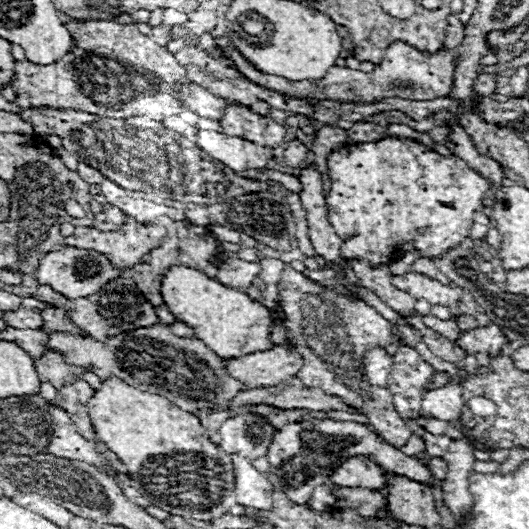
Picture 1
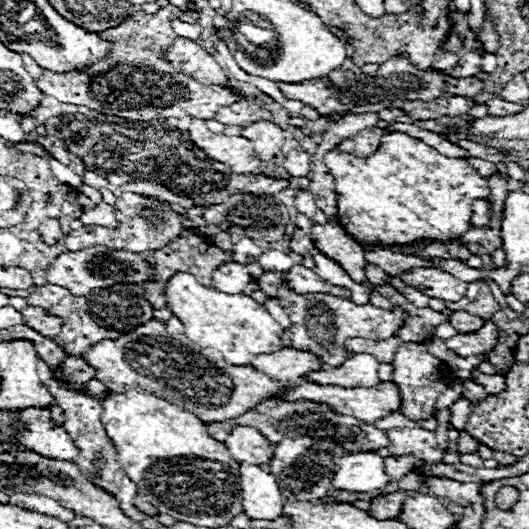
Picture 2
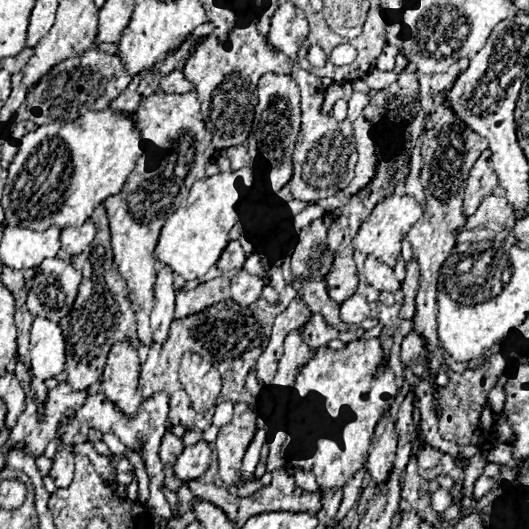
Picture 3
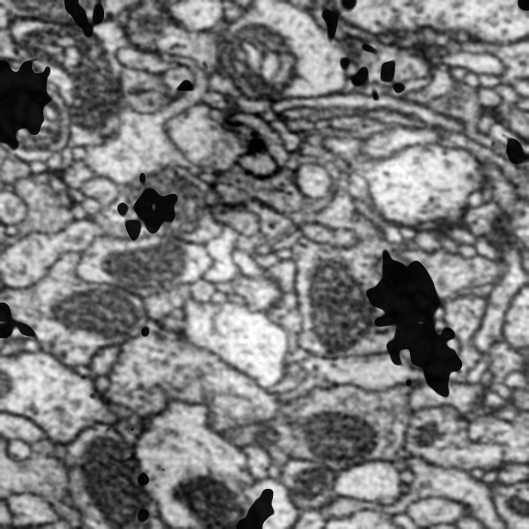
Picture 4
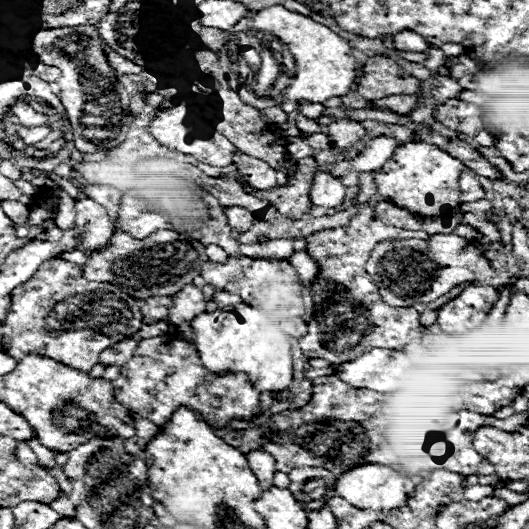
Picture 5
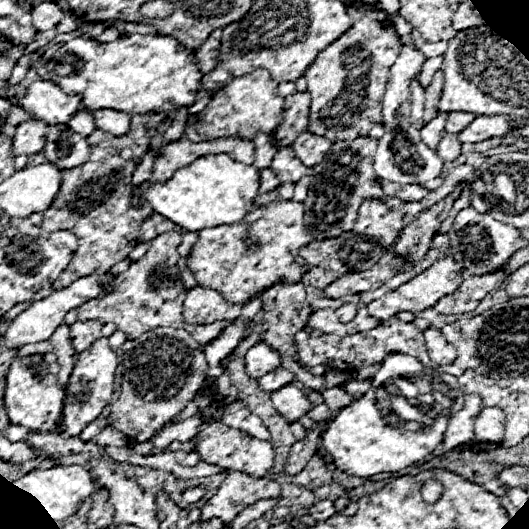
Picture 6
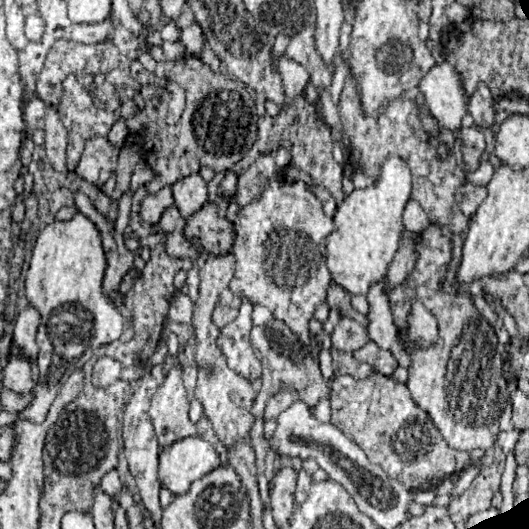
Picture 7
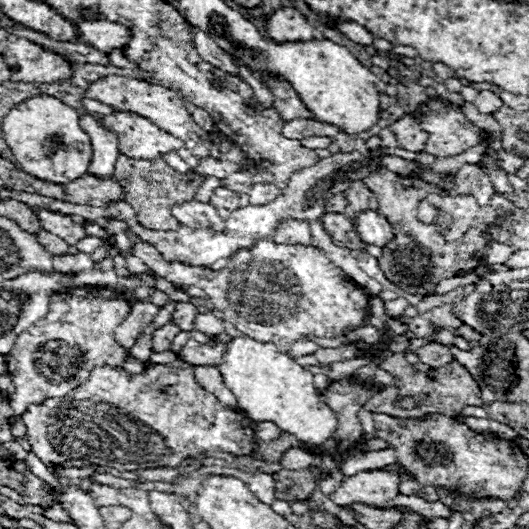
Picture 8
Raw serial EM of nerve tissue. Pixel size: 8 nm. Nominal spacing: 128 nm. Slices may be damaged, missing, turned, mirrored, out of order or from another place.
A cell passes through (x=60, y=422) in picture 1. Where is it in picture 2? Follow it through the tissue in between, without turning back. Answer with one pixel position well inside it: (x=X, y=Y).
(x=40, y=436)

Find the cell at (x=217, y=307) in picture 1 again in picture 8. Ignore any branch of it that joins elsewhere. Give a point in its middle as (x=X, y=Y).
(x=269, y=386)

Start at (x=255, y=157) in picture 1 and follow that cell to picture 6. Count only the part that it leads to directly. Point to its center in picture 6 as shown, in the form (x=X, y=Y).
(x=440, y=279)

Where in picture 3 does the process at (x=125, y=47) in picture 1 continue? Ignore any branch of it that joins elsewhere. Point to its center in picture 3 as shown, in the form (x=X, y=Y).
(x=448, y=151)

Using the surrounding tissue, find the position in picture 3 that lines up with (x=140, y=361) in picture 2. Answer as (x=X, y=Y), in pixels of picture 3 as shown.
(x=178, y=133)

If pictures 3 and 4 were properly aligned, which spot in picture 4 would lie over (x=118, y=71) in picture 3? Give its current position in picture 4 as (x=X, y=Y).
(x=83, y=425)

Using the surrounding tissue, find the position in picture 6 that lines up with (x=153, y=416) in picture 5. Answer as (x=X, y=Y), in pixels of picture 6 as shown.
(x=230, y=80)

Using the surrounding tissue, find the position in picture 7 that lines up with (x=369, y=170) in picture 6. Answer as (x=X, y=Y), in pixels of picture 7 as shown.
(x=296, y=402)

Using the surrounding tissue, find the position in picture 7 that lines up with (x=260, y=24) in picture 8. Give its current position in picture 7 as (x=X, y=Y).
(x=37, y=342)

